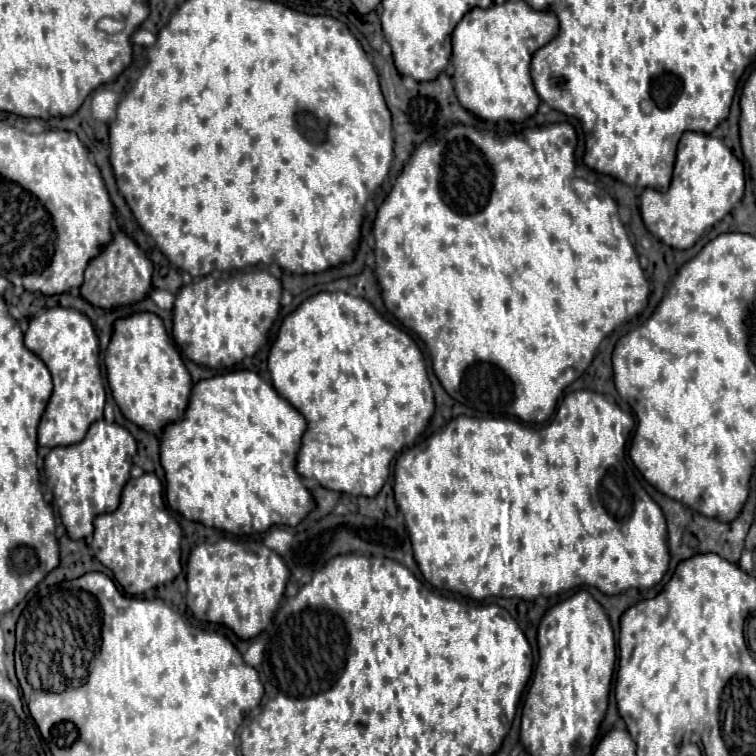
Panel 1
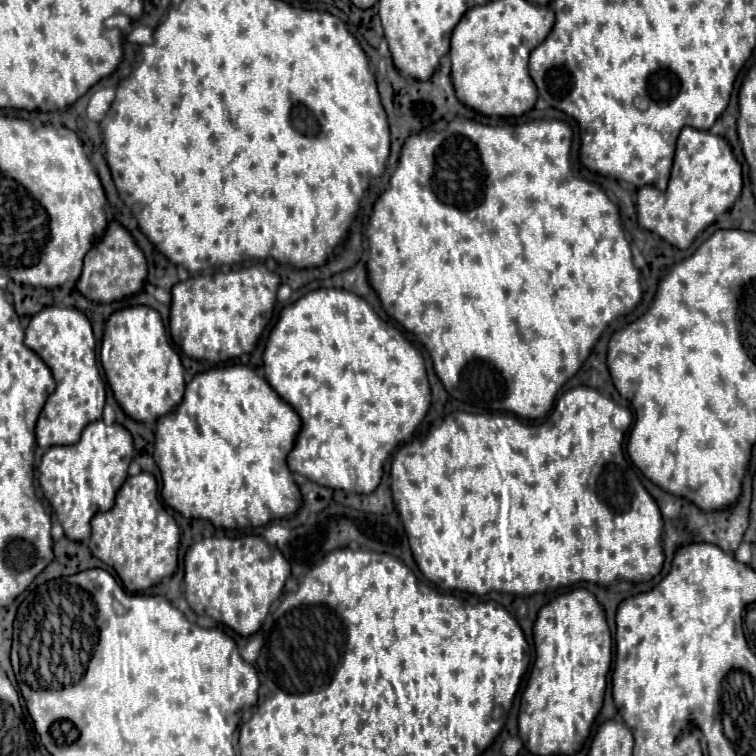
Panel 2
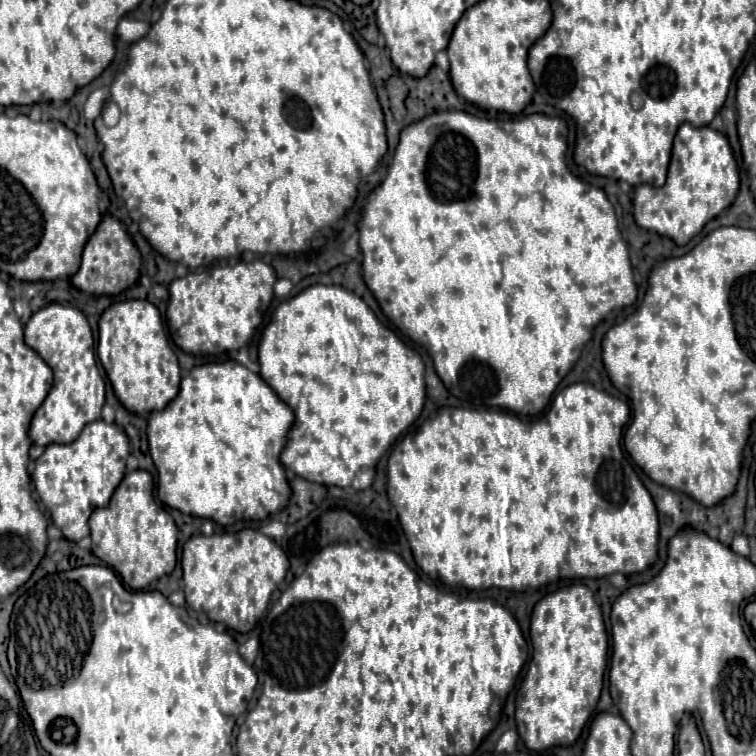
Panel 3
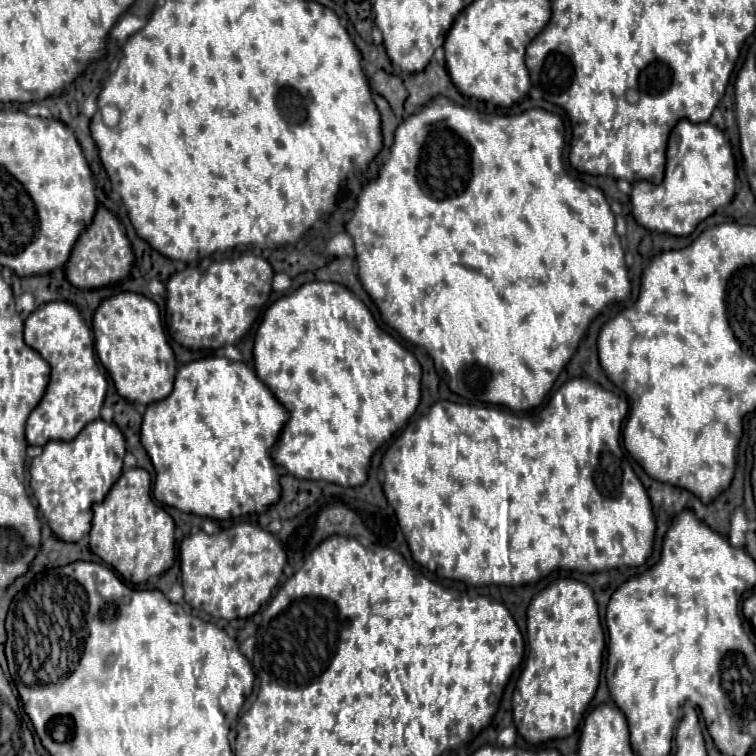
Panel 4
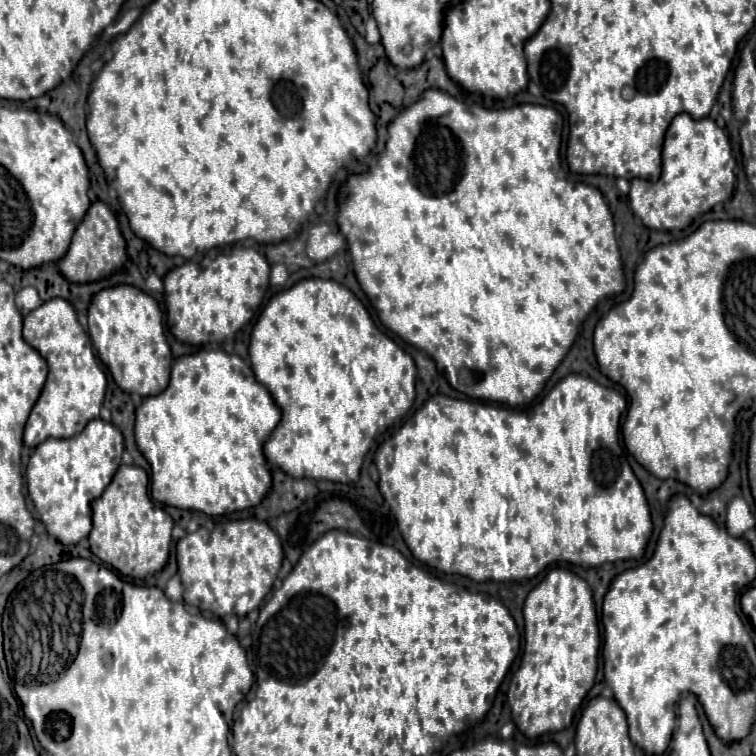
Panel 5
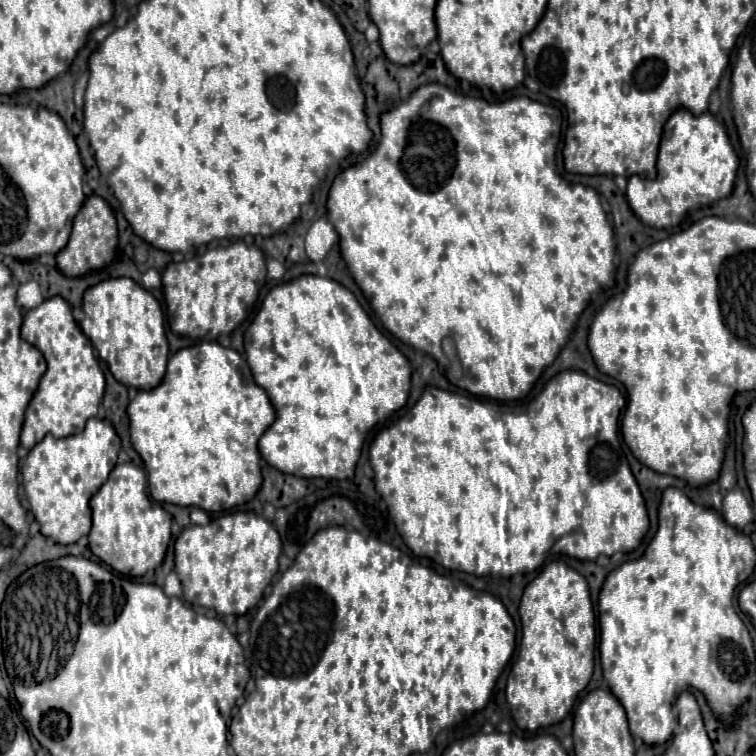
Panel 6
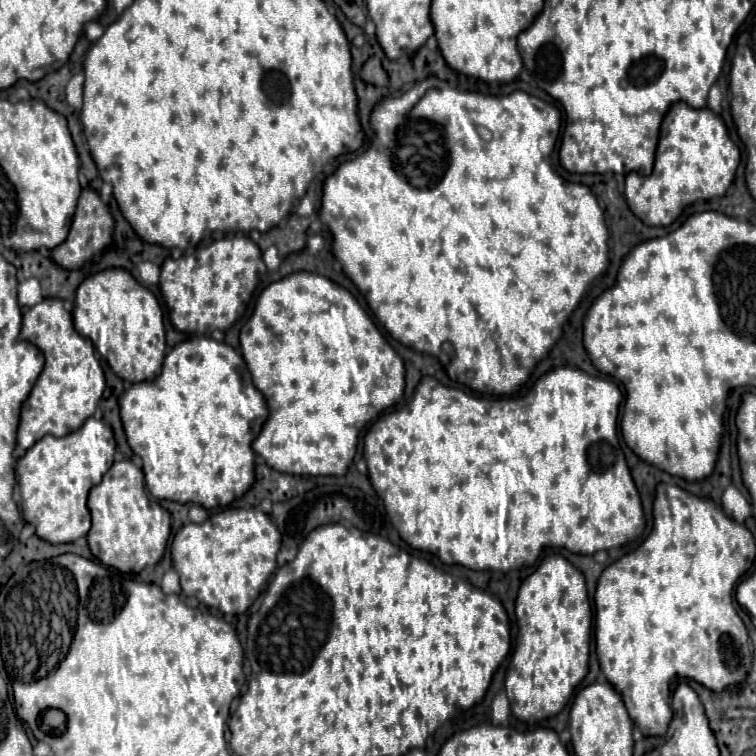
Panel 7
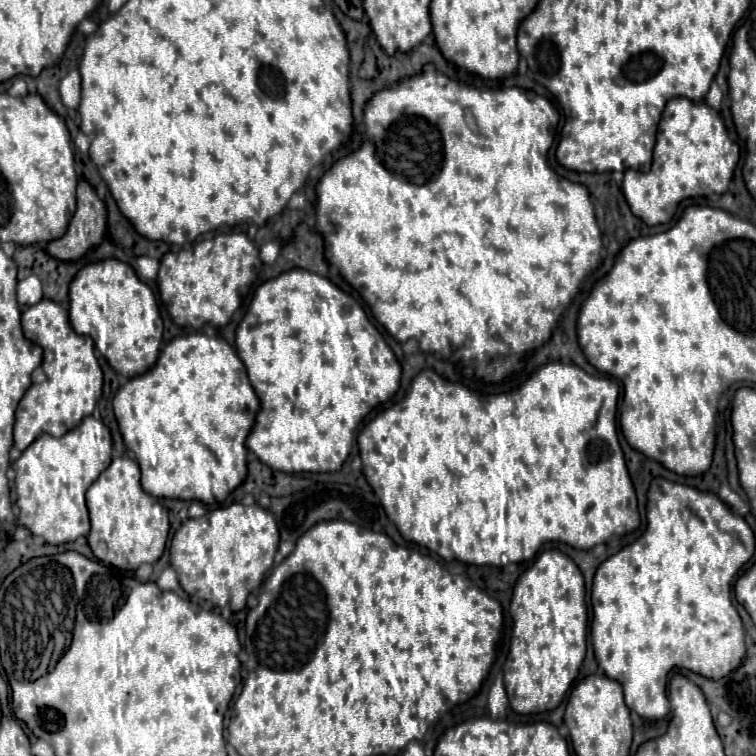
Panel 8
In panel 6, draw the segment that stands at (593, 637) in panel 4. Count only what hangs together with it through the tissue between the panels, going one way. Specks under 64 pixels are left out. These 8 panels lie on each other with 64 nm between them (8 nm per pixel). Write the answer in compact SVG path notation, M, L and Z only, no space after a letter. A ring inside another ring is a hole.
M562 560L548 562L542 572L524 588L520 600L520 622L522 622L522 640L518 646L518 656L512 664L506 684L506 700L512 712L514 722L524 730L538 730L542 726L550 726L560 722L570 708L574 706L578 694L588 686L592 670L594 670L594 640L596 640L596 616L588 592L586 578L572 570Z

